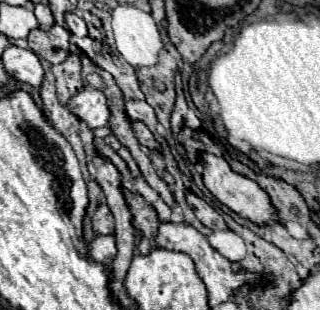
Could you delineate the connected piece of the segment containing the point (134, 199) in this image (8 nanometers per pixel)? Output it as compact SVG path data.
M123 191L127 205L133 213L133 227L139 229L147 239L153 239L157 235L157 227L159 227L159 217L157 211L139 195L139 193L131 193L131 191Z

